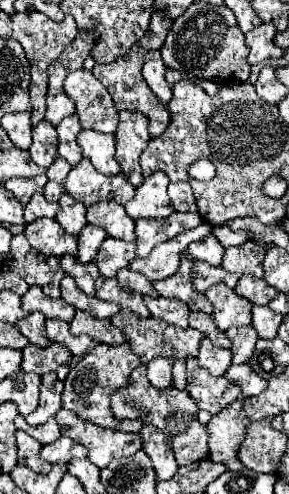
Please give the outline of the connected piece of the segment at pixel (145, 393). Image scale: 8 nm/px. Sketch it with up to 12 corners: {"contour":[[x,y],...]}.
{"contour":[[144,364],[112,396],[118,419],[154,424],[180,466],[208,456],[209,434],[184,390],[154,388]]}

